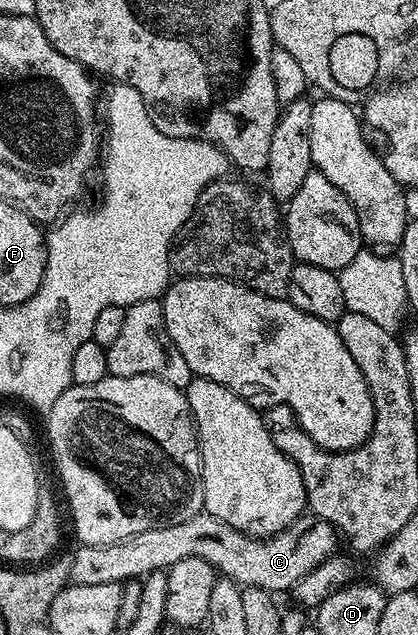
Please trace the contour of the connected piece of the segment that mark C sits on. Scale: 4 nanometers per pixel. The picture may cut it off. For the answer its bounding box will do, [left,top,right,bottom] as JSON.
[69,511,341,595]

